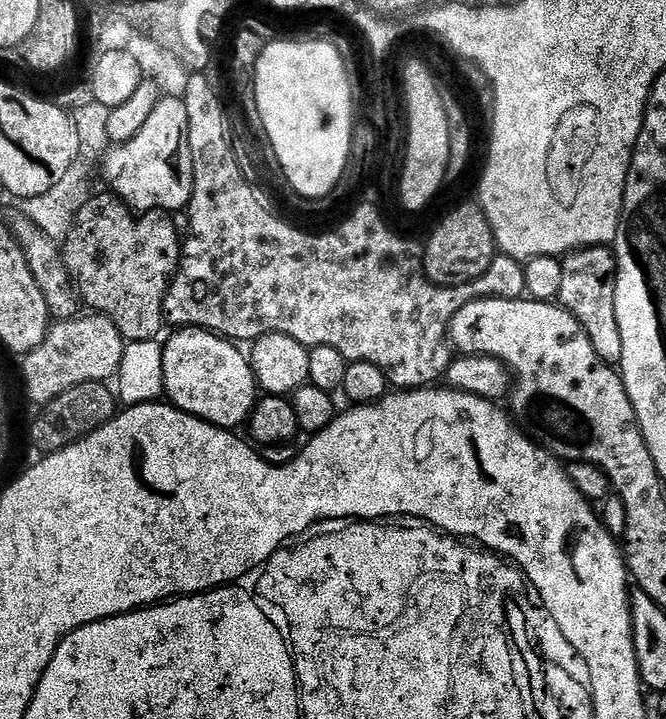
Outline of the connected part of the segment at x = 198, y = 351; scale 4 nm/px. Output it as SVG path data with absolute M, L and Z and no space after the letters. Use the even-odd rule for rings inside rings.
M181 327L168 342L163 345L162 374L164 375L164 391L167 403L177 408L179 412L185 412L188 416L194 416L211 424L213 428L236 430L252 415L253 408L258 403L258 389L256 379L252 373L252 366L247 355L239 352L233 341L225 340L217 336L215 332L205 332L203 328Z

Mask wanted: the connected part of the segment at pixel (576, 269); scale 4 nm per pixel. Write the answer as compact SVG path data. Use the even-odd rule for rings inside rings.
M605 245L577 249L563 259L562 268L562 291L584 289L584 302L578 300L574 306L572 305L572 308L590 338L595 352L597 353L600 348L608 348L608 344L616 344L616 348L622 348L621 332L618 330L616 311L614 310L615 253ZM602 251L604 251L604 256L596 256L596 252Z

